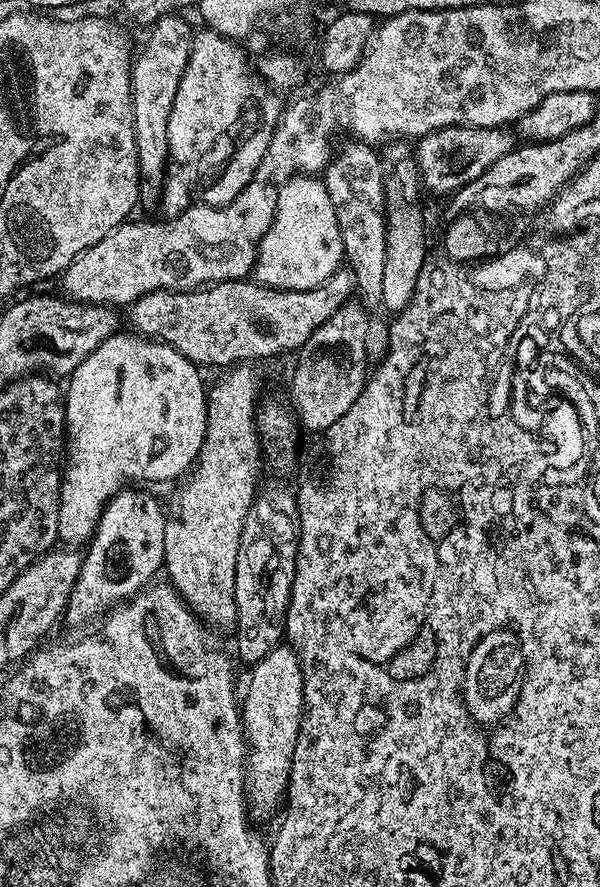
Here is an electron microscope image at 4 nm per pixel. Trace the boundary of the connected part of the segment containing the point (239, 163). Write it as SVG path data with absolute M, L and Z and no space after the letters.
M211 30L197 31L192 37L190 58L182 74L182 82L178 82L178 94L174 94L174 106L170 110L170 130L168 131L169 165L164 178L164 190L160 193L159 203L164 204L168 214L179 214L189 208L193 202L208 204L212 208L221 208L228 204L254 178L254 170L262 162L262 154L266 154L268 144L260 144L256 140L256 148L248 152L248 148L232 148L232 84L236 80L244 80L244 88L252 88L252 80L248 80L248 72L253 65L243 52L241 45L235 40Z

